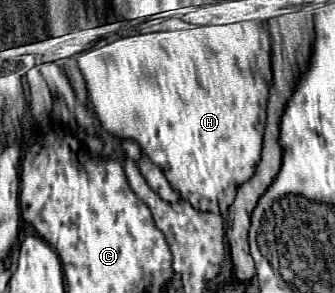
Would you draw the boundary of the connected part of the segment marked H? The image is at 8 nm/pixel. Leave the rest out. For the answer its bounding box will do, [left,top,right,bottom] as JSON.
[78,18,272,215]

